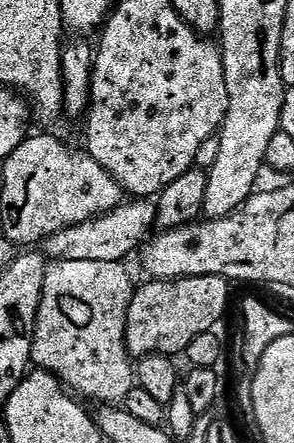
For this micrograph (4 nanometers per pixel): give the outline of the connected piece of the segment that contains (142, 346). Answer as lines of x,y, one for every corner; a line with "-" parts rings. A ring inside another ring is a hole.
177,277
173,281
157,281
154,279
146,282
131,294
127,322
125,323
125,343
127,352
132,358
144,357
171,357
179,353
186,354
189,343
197,339
197,335
205,335
216,328
215,324
223,317
227,309
227,289
229,282
224,277

